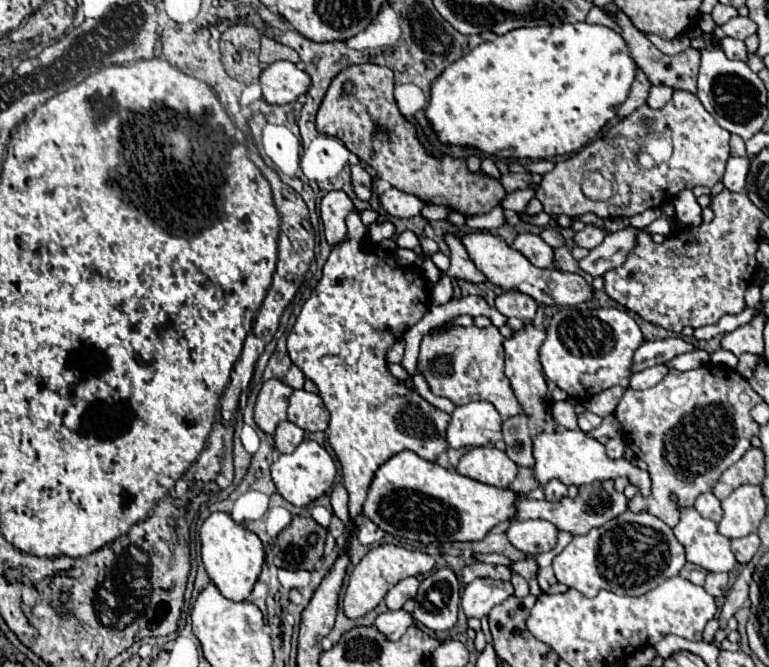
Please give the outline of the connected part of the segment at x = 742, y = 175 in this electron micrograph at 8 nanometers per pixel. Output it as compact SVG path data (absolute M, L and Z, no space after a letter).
M747 156L729 158L727 160L727 168L725 168L725 176L723 176L725 188L729 188L731 192L745 190L749 168L751 168L751 158L747 158Z

